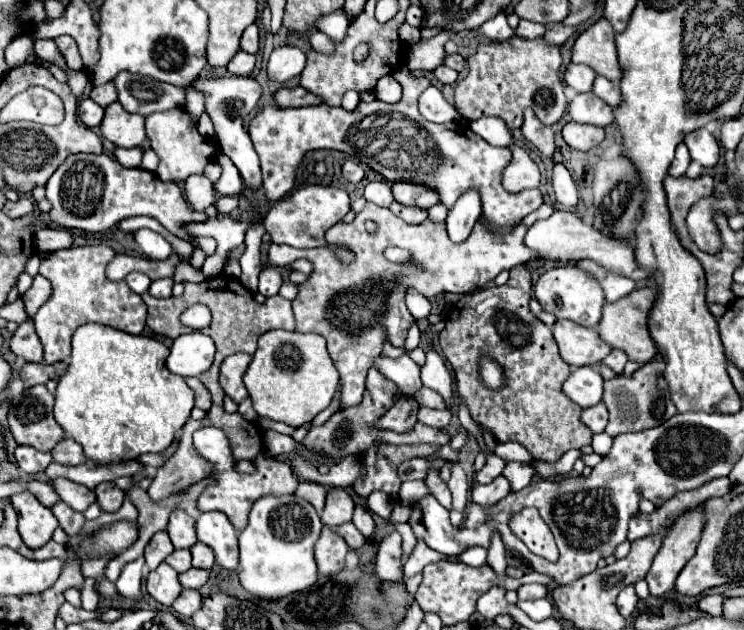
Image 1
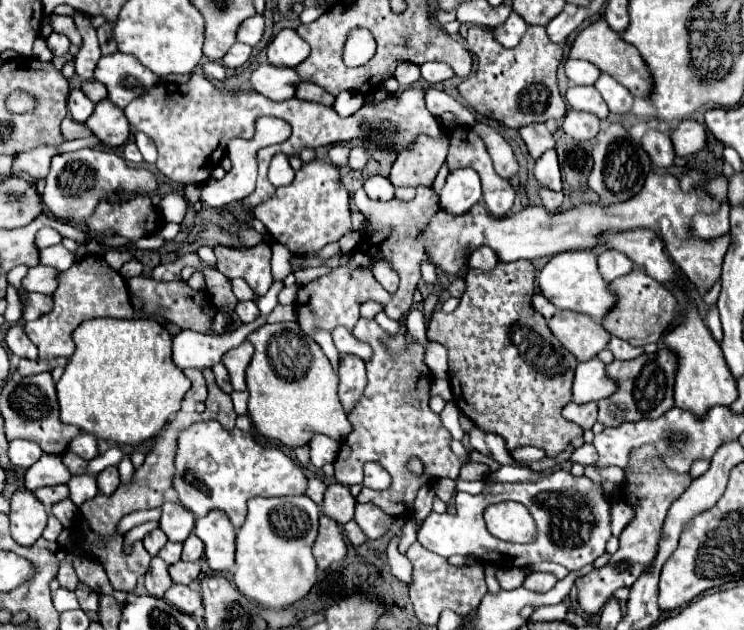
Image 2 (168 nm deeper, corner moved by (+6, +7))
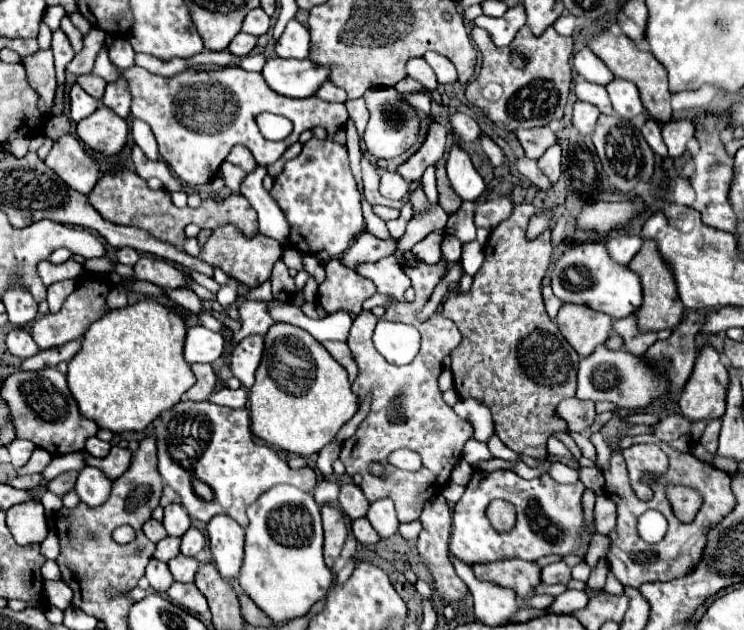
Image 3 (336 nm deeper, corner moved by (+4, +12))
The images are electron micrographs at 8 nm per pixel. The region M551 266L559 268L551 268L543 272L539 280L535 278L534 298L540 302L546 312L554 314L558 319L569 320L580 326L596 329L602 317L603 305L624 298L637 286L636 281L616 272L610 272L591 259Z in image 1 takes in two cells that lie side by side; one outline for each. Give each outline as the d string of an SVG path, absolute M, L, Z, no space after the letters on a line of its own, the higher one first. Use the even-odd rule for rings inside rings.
M584 259L578 261L578 267L581 267L584 271L590 272L590 275L597 279L601 285L603 293L605 293L606 303L613 303L620 298L624 298L636 289L636 281L627 278L616 272L610 272L609 270L601 267L601 264L591 259Z
M569 262L568 264L557 264L551 266L558 266L559 268L551 268L547 272L541 274L541 278L535 278L533 282L534 298L540 302L546 312L554 314L558 319L569 320L580 326L590 327L596 329L602 317L602 308L606 304L605 293L603 293L601 285L597 279L594 279L590 272L584 271L578 267L578 263Z

